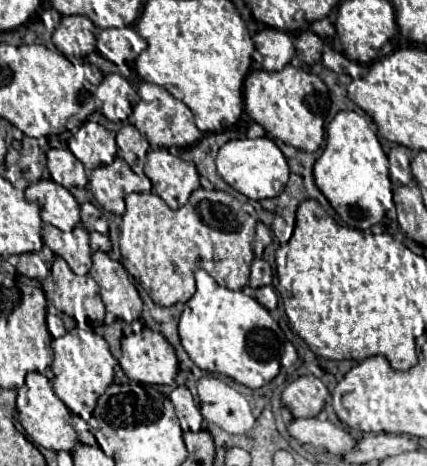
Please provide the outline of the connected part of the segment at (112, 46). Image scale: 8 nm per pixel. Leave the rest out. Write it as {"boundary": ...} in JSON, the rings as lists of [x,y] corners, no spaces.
{"boundary":[[[134,26],[102,29],[96,37],[98,52],[116,63],[122,77],[126,77],[134,87],[140,85],[140,77],[136,73],[136,57],[147,47]]]}

